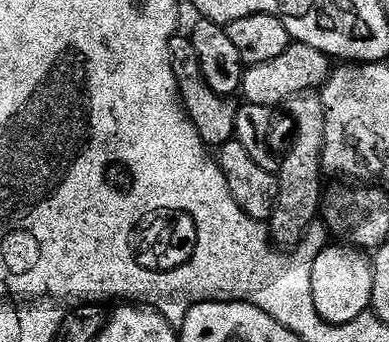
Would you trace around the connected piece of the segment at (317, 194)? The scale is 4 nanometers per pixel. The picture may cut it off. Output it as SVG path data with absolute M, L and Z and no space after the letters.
M306 91L290 99L286 105L294 121L294 139L286 153L283 154L276 172L278 176L278 196L276 209L268 220L271 240L279 248L293 249L306 236L306 230L319 218L324 196L322 189L322 170L325 114L322 96L318 91Z

